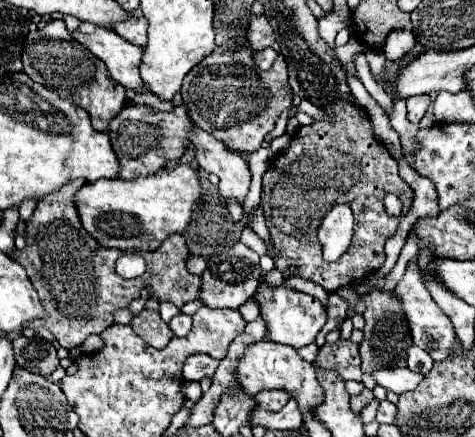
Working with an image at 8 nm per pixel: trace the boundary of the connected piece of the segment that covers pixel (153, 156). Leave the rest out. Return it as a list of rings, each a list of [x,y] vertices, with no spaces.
[[[125,106],[109,124],[113,152],[119,158],[119,178],[133,180],[161,170],[169,160],[179,160],[185,154],[187,134],[191,132],[191,118],[185,106],[175,106],[173,112],[153,112],[149,106]]]

